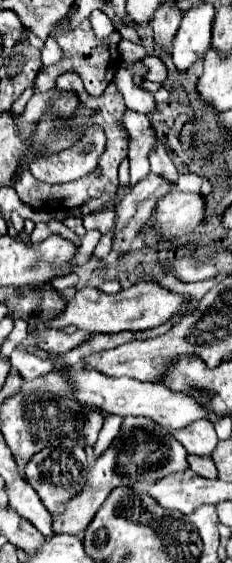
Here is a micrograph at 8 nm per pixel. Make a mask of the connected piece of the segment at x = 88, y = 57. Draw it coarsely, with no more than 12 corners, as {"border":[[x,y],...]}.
{"border":[[89,20],[59,30],[65,56],[39,70],[33,92],[47,92],[75,72],[91,96],[101,96],[119,70],[119,32],[105,42]]}

